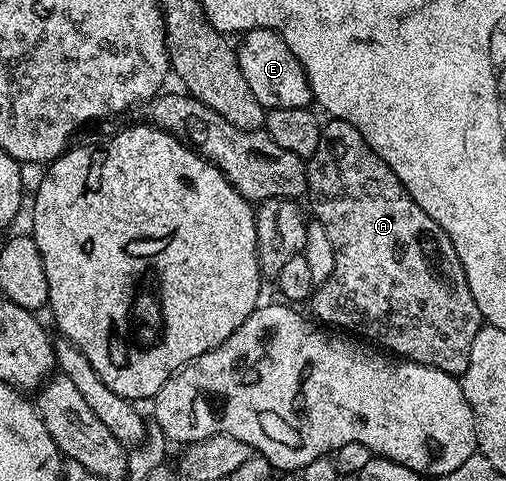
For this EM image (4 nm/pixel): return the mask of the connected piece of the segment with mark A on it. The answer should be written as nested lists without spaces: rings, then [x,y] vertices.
[[[337,118],[325,121],[318,148],[306,165],[307,201],[312,201],[315,221],[324,226],[334,248],[334,270],[325,282],[317,285],[310,299],[310,307],[321,318],[319,321],[351,332],[401,359],[463,376],[466,364],[470,364],[470,344],[478,336],[482,319],[450,236],[422,212],[386,160],[373,152],[358,128],[349,122]]]

